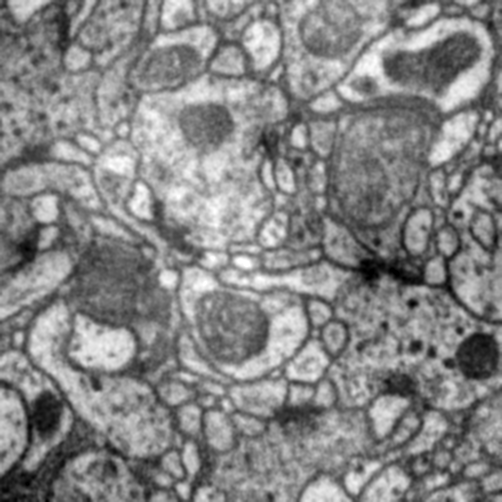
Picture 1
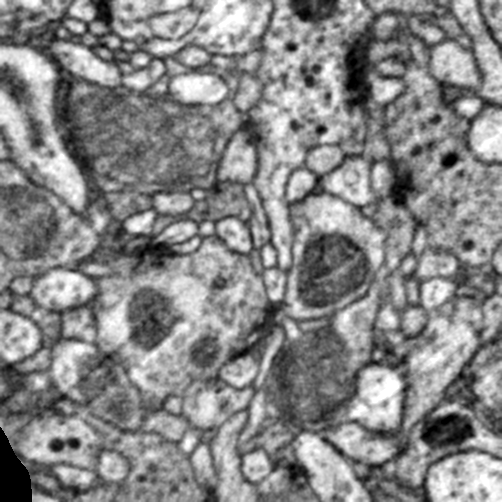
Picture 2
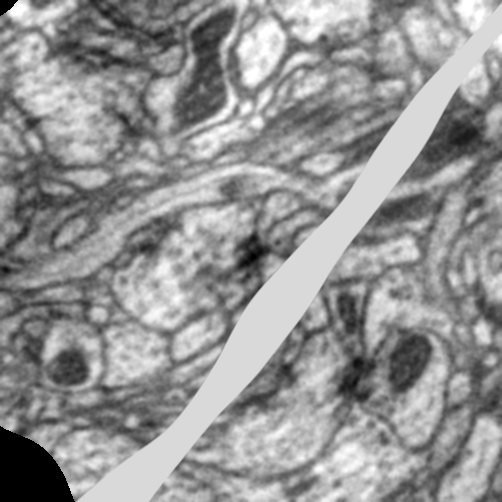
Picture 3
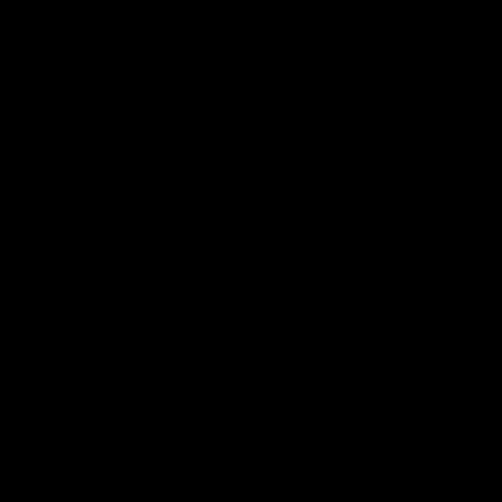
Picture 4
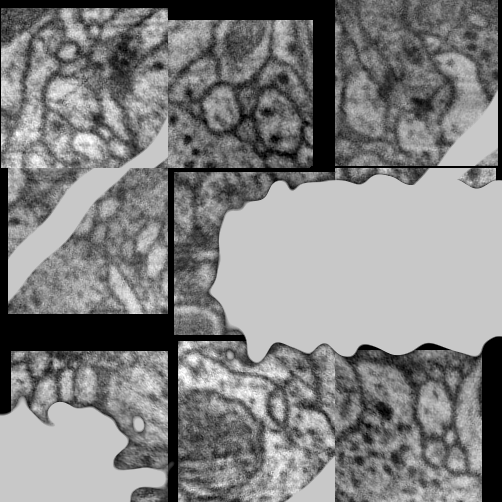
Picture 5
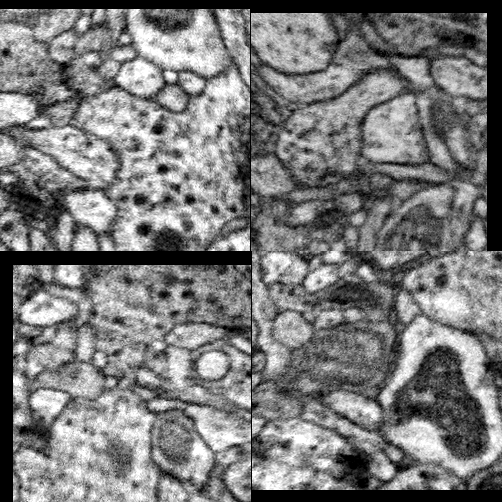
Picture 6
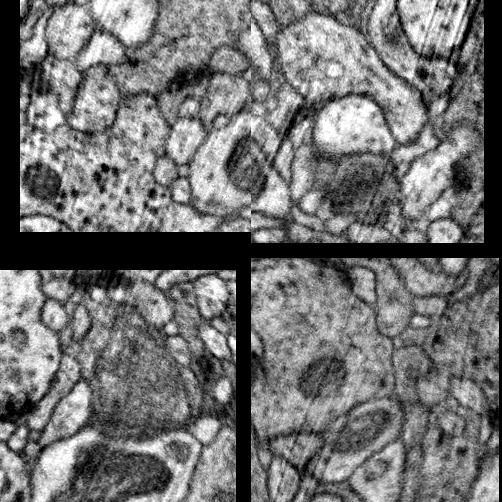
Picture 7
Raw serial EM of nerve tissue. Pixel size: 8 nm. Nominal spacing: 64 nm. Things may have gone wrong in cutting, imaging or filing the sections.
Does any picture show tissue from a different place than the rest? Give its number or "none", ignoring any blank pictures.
3

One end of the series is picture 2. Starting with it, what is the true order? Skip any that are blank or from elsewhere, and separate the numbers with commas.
2, 1, 7, 6, 5

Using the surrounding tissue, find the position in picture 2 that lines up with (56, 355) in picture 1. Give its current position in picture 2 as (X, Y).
(386, 430)

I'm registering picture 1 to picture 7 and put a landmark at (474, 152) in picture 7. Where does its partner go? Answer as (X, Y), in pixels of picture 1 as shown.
(3, 281)

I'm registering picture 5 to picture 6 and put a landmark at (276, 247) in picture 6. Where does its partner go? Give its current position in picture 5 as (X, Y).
(125, 413)

